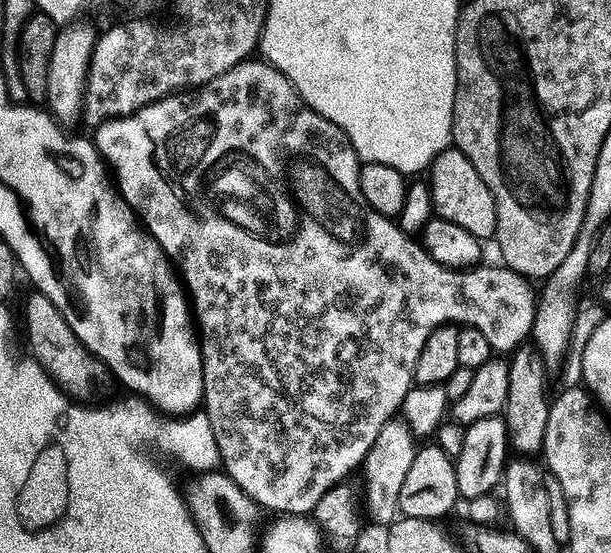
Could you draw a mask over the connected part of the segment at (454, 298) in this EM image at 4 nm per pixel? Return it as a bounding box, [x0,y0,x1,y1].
[95,61,539,517]

